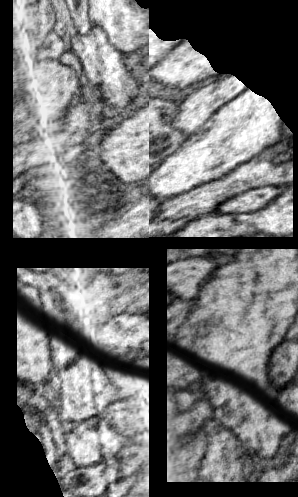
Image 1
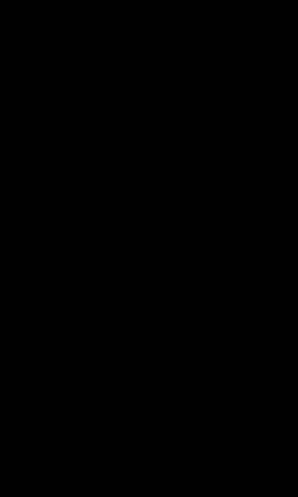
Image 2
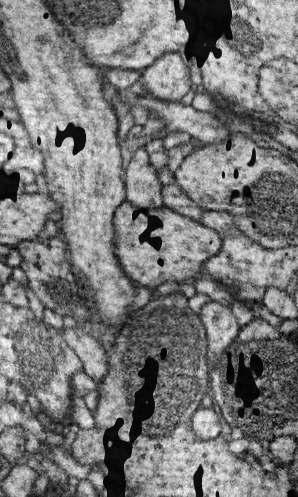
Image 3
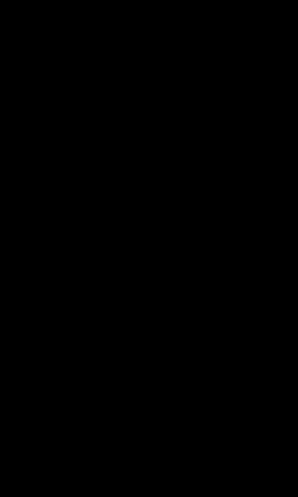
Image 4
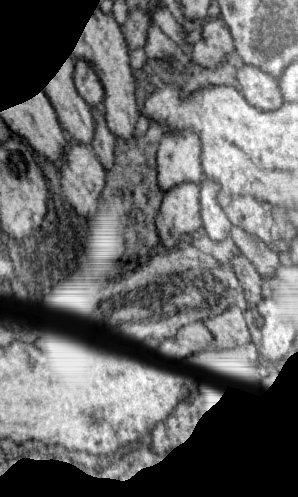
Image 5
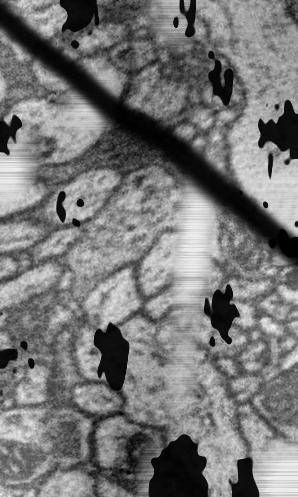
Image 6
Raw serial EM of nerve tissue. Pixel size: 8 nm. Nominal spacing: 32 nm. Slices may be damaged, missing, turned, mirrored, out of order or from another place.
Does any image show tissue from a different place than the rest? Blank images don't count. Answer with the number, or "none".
3

